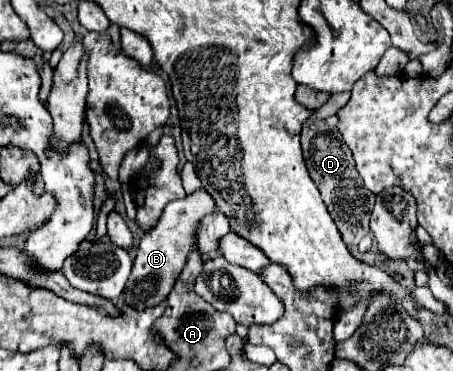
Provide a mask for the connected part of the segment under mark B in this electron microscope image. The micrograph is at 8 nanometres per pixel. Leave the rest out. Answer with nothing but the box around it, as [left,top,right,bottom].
[124,190,216,310]

